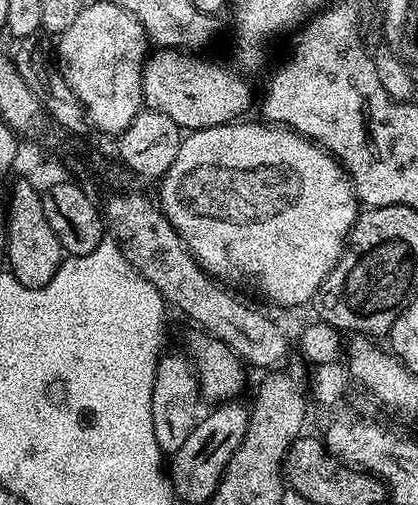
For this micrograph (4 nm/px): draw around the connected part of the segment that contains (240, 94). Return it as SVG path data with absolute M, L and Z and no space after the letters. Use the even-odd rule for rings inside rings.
M176 48L149 53L142 69L142 99L147 109L166 114L182 130L211 128L237 121L250 108L250 88L234 72L225 72L202 54Z

